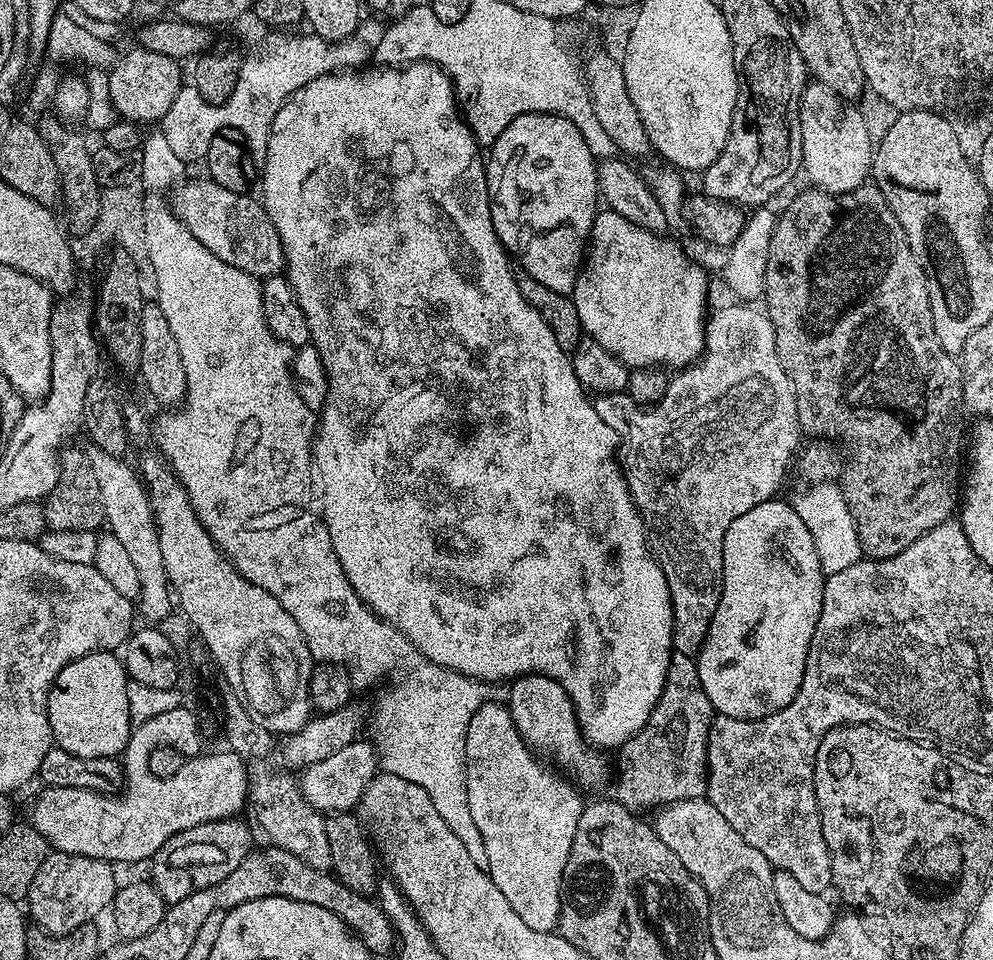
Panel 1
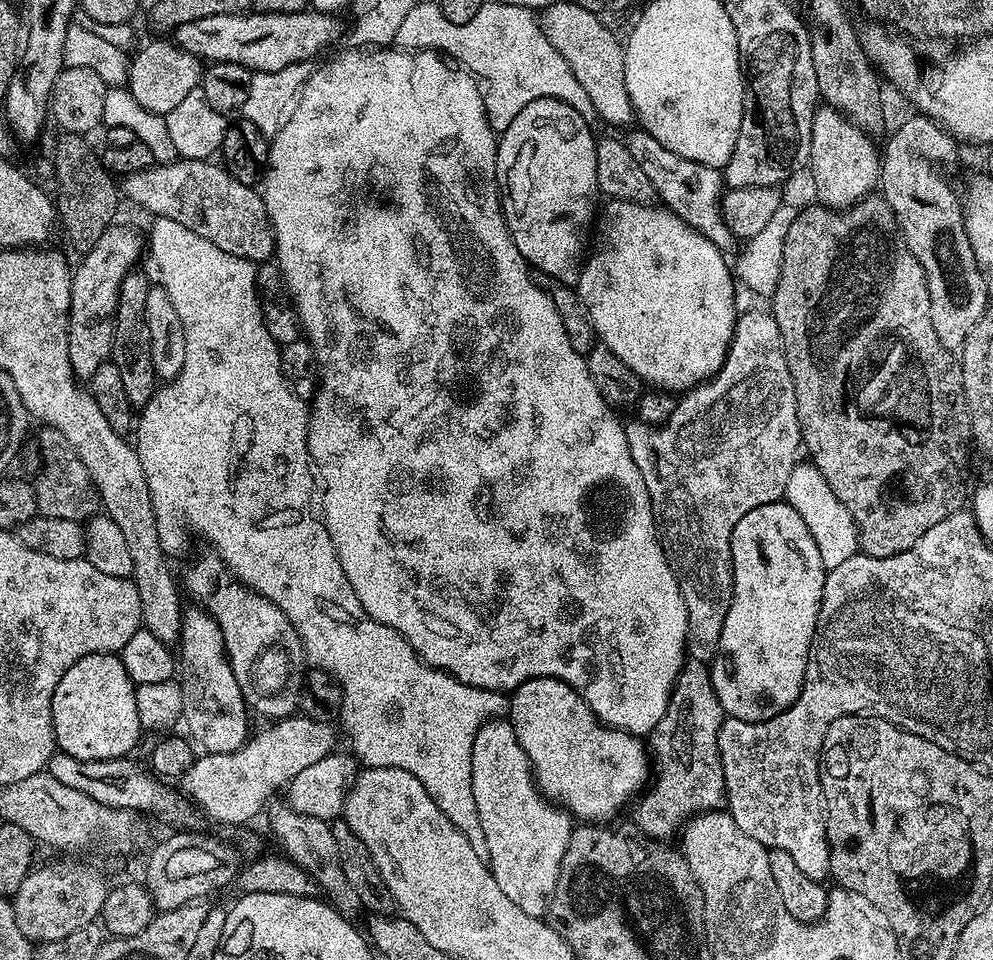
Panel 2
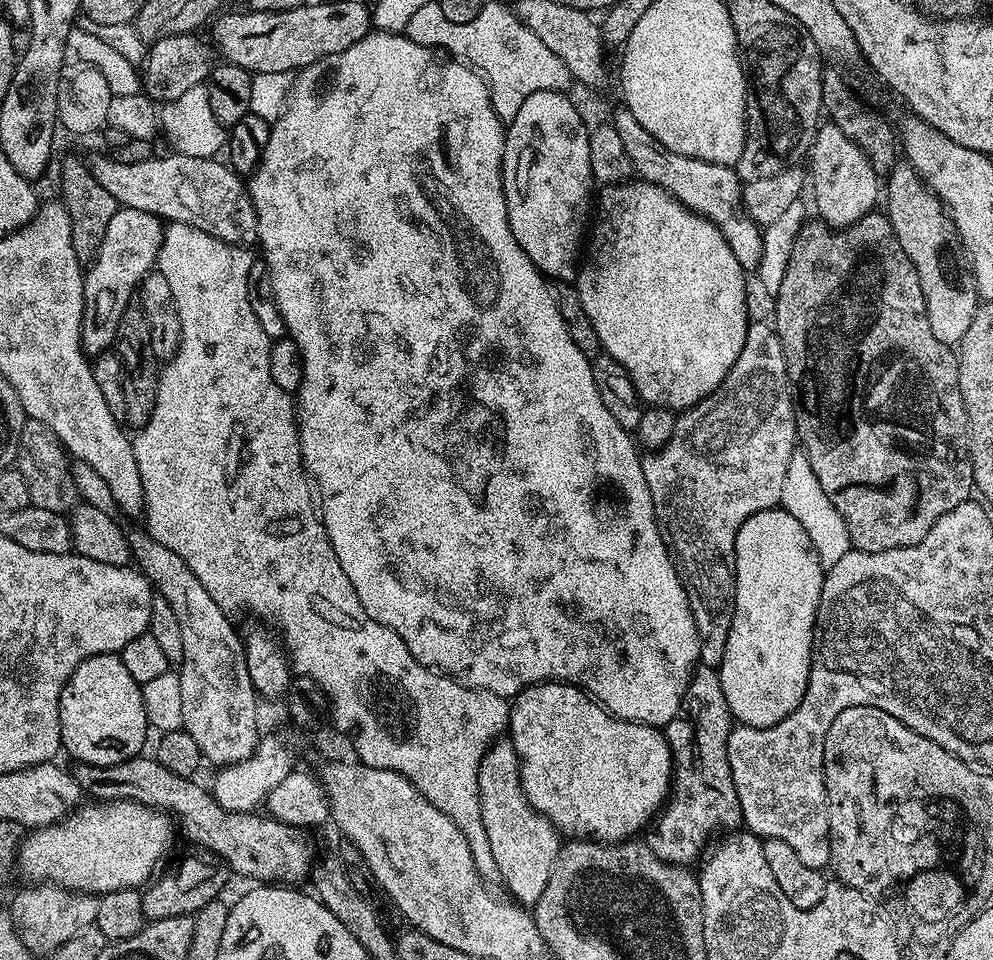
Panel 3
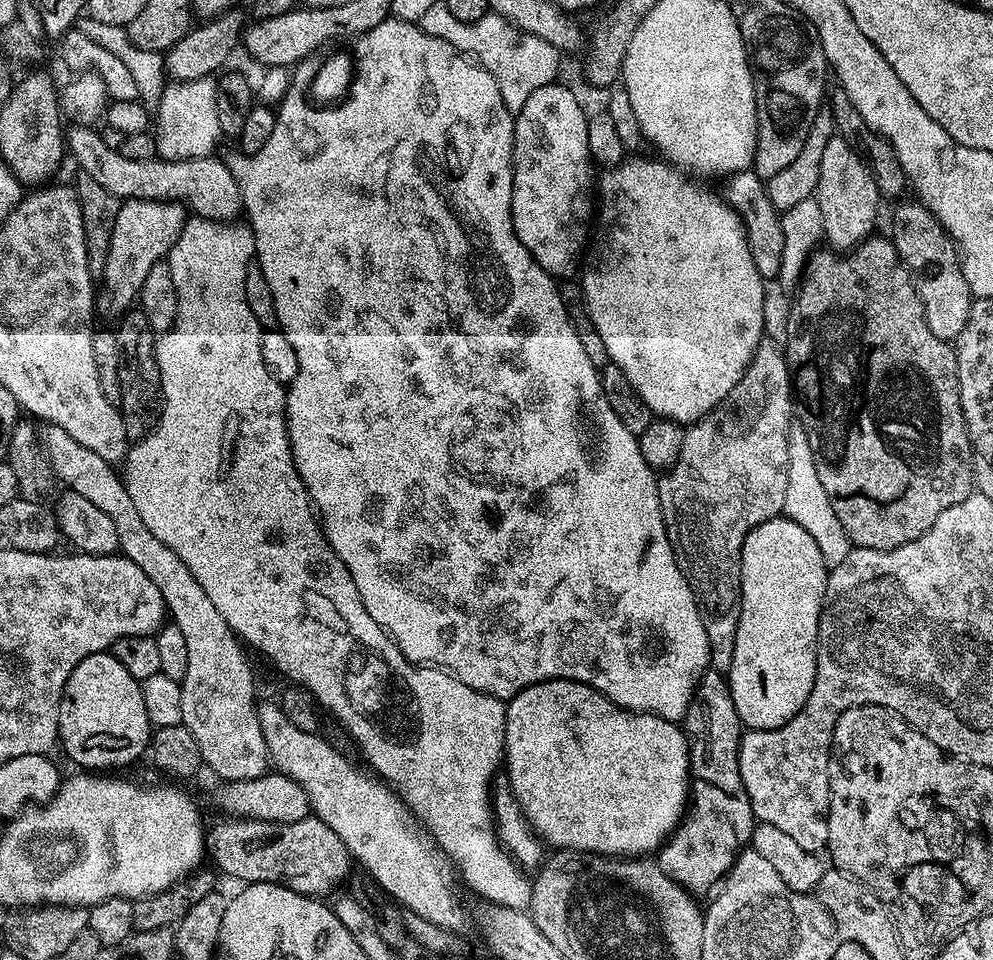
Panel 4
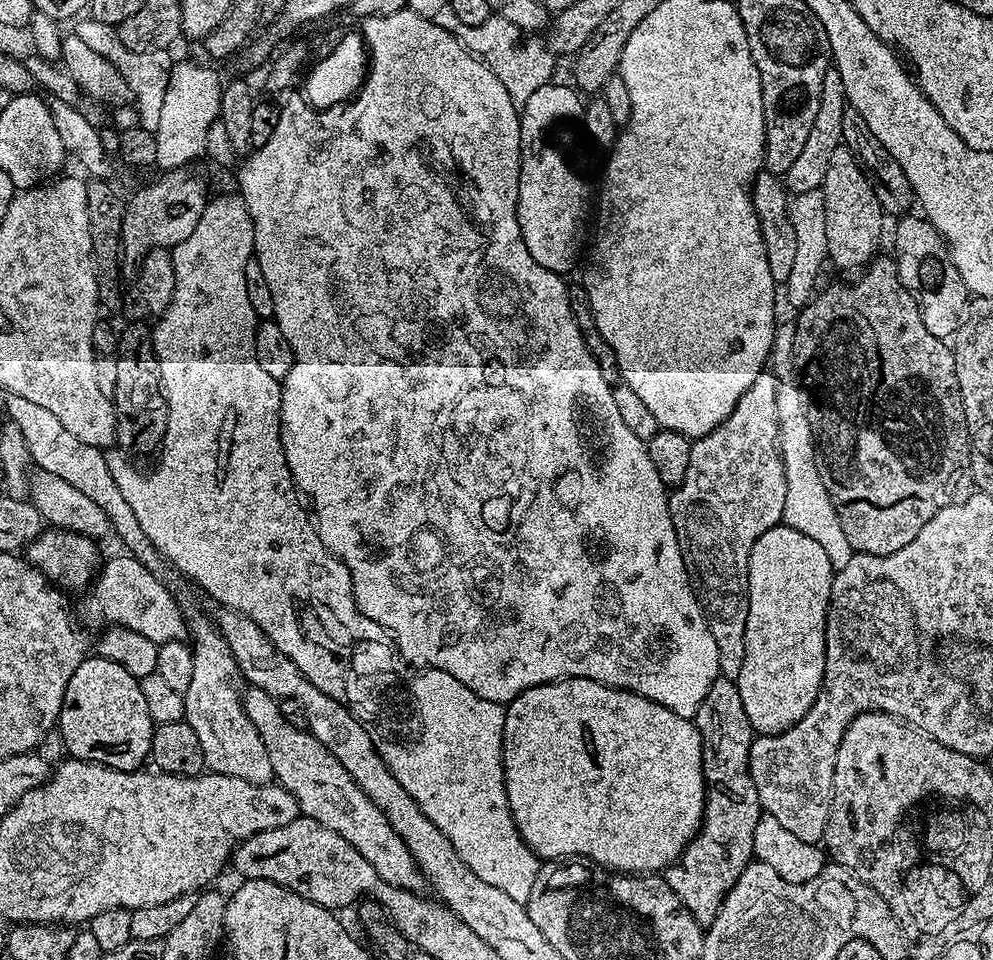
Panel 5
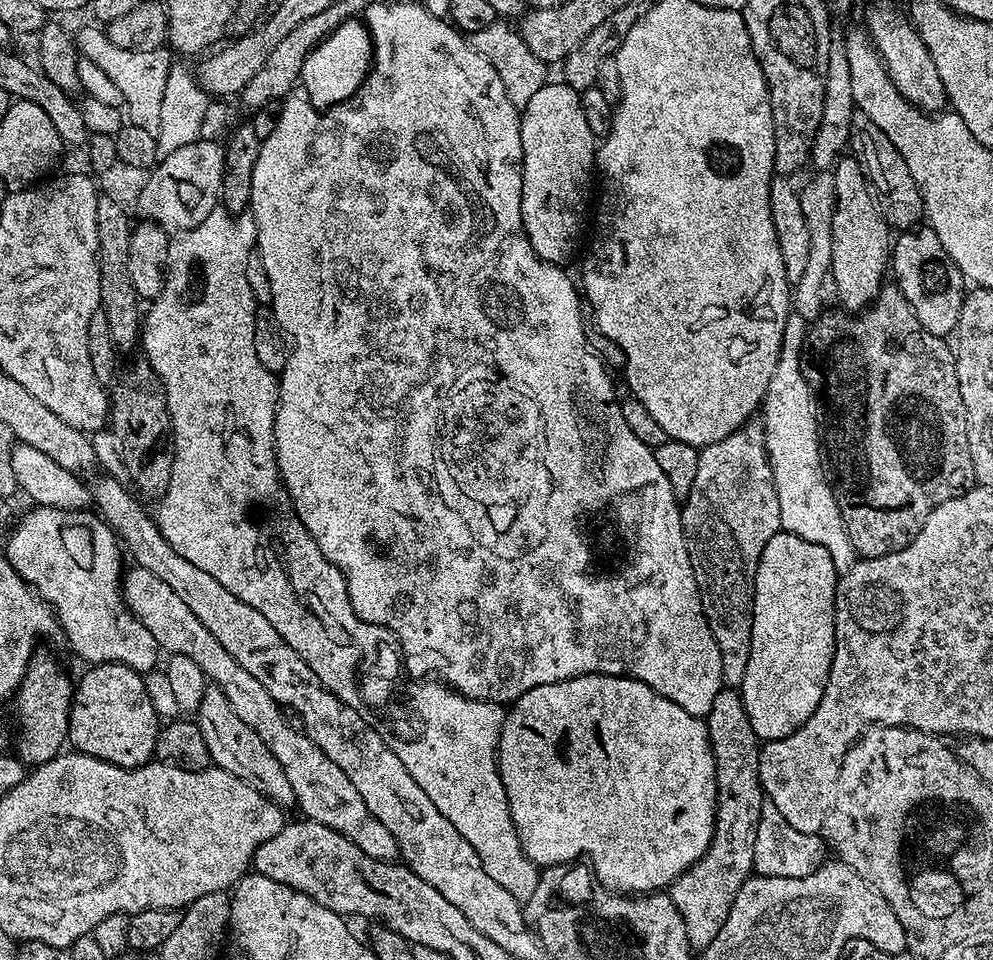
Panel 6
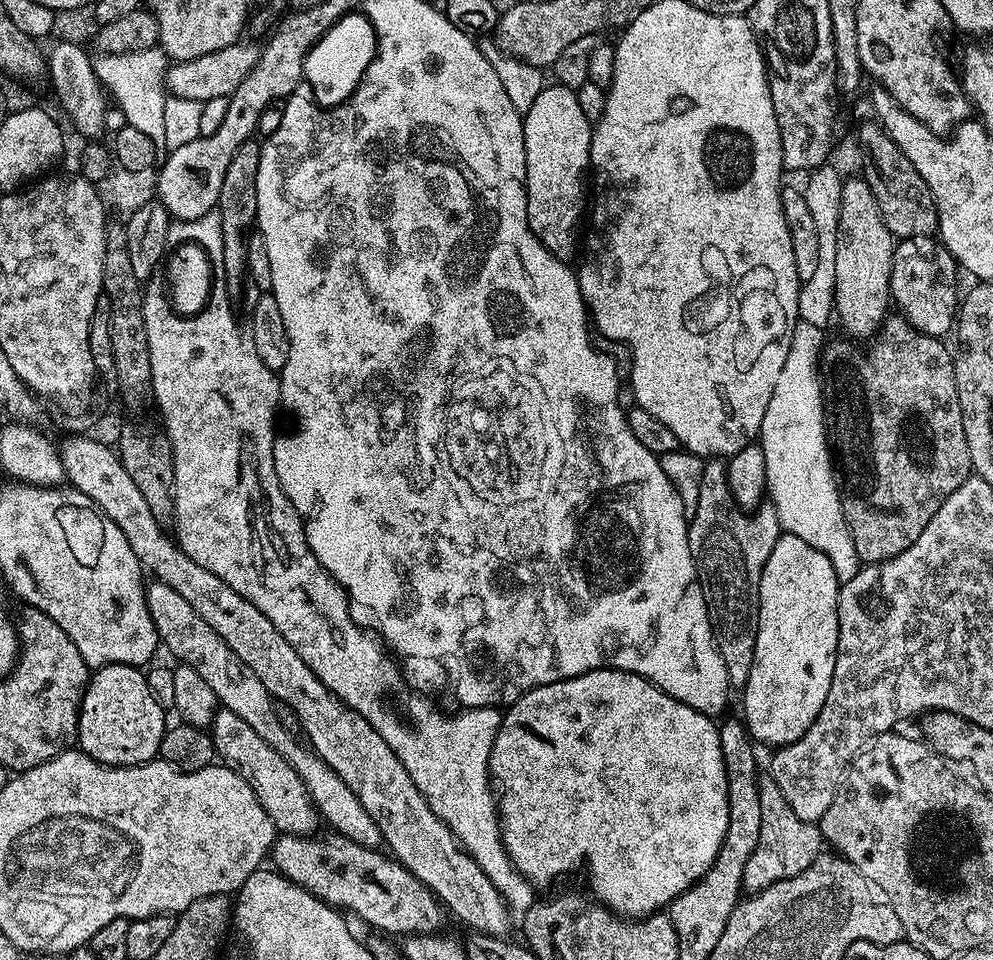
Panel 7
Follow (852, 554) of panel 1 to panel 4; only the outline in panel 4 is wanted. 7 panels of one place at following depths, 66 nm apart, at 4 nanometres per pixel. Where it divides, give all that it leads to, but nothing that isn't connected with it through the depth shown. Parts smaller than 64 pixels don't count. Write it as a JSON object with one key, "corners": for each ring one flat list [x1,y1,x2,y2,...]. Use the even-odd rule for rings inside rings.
{"corners":[[793,426,788,429,788,477,786,478,786,502,784,503,783,515,789,520,798,522,810,538,818,545,818,550,822,550,822,558,825,564,831,566,842,562,846,554,852,551,854,545,848,540,846,530,842,530,842,522,838,522,838,514,834,514,834,506,830,506,830,498,822,486,822,481,818,479,818,466,814,466,814,450,810,450,810,442,806,438,803,428]]}

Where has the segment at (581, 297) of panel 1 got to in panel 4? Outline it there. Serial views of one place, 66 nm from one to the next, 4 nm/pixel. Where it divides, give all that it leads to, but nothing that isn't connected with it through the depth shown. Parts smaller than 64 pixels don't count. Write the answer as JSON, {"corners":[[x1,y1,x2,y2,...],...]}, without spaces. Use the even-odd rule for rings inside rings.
{"corners":[[625,158,617,168,609,168,598,180,598,224,600,233,595,233,586,252,584,276,584,304,588,307,588,316,592,319,592,328,604,347,607,359,617,364,630,378,630,386,638,390,642,402,650,406,657,417,672,420,681,426,695,424,712,408,717,408,734,390,734,386,742,378,752,357,756,355,756,347,765,339,764,332,764,288,766,282,758,274,758,266,754,264,752,251,748,245,748,233,740,215,729,206,728,201,691,184,682,173,660,160,632,160]]}

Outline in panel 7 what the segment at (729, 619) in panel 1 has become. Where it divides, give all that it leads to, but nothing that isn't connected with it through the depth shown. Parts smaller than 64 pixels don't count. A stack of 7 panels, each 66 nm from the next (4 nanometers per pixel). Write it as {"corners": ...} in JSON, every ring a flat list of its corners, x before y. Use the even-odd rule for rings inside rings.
{"corners":[[784,532,778,542,774,542,774,550,770,550,770,558,766,558,760,575,760,609,754,662,750,666,750,678,746,678,742,689,742,719,748,735,757,745,783,746,798,742,798,738,810,730,814,718,818,718,818,710,822,710,822,702,826,702,826,694,830,694,830,682,834,678,841,583,834,574,834,566,830,566,830,558,826,558,822,550,814,550,810,542,802,542,802,538,789,532]]}

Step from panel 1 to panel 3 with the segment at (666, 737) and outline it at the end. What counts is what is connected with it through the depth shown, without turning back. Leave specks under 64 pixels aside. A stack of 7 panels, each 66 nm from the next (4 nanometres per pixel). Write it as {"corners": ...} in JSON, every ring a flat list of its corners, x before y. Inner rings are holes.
{"corners":[[700,664,692,672,679,714,666,726,674,765,672,787,646,836,650,850,654,850,654,854,664,862,695,865,705,851,704,843,711,838,715,828,736,830,741,827,742,810,738,790,734,790,728,757,728,735,733,727,732,712,726,706,726,694,722,694,719,671]]}

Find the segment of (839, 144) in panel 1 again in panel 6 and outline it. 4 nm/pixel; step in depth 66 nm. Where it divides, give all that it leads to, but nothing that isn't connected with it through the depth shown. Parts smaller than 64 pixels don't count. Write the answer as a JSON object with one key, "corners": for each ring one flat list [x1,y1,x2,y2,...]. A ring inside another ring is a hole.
{"corners":[[844,154,839,157,831,169,834,178,834,222,832,223,832,270,830,284,836,287,836,296,840,299,839,307,843,311,857,313,876,301,876,295,885,287,884,272,890,268,890,225,885,216,880,212,873,189,864,174,864,165,852,154]]}

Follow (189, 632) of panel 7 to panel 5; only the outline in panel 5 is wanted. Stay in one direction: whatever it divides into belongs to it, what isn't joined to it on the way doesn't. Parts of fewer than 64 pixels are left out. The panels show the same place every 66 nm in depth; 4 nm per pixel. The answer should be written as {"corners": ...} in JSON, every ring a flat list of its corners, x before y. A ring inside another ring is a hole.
{"corners":[[131,554,123,555,110,561,107,559,95,577,96,604,104,611,107,623,134,630,150,638,150,642,158,646,184,640,190,632,186,612,185,609,180,609,175,594,168,589,169,585,150,570,146,570,146,566,142,566,142,562,135,560],[248,686,243,689,242,699,246,718,254,722,266,746,266,754,270,754,275,783,294,794,300,803,301,813,322,822,322,826,330,826,334,834,342,834,342,838,346,838,346,842,350,842,350,846,354,846,354,850,358,850,358,854,362,854,362,858,378,870,383,880,399,888,419,889,422,875,410,850,406,850,406,842,398,838,394,826,386,820,386,814,370,802,354,778,350,778,342,762,338,762,338,758,334,758,334,754,330,754,330,750,326,750,326,746,322,746,322,742,318,742,311,732,299,726,290,726,290,722,282,718,280,701,275,696]]}

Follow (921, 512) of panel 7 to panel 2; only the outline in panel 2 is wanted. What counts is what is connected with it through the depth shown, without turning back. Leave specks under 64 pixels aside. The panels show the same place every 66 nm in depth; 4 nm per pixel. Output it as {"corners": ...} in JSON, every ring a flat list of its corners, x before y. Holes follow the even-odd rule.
{"corners":[[873,194,866,196,863,200,859,200,856,204,851,204,848,208,826,208,819,202,812,202,809,208,803,209,801,207,796,213,794,222,790,222,790,231,786,233,786,246,782,246,782,270,778,274,778,286,774,295,770,297,770,304,772,304,770,314,778,322,780,333,784,339,784,357,788,363,790,378,794,382,794,398,796,399,796,413,798,414,798,422,800,423,800,438,803,451,805,453,808,451,807,459,819,470,822,478,826,478,826,482,830,482,830,490,834,490,838,502,842,502,842,506,846,506,846,510,850,510,850,514,856,523,856,531,858,532,859,551,865,556,890,558,894,554,902,554,906,550,910,550,910,546,914,546,918,542,918,538,922,538,922,534,926,534,926,530,938,526,938,522,942,522,942,518,961,511,969,499,968,444,970,448,970,441,972,440,972,416,968,412,968,403,966,402,964,383,962,382,962,370,960,369,957,353,953,349,942,346,938,334,934,334,934,318,930,318,930,290,926,282,926,274,922,270,918,258,914,258,912,251,906,246,904,236,900,233,900,223,896,221,894,210,890,210,890,206,884,201,883,195]]}

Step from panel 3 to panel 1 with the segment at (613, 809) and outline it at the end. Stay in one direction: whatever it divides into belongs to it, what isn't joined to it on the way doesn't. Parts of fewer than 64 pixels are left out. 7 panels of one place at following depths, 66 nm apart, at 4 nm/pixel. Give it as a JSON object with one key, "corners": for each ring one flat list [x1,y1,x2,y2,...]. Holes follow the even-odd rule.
{"corners":[[535,674,513,679,506,707,512,716,518,734,522,734,528,747,539,750,541,753,542,751,549,752,556,759,557,769,568,774,576,772,575,779,581,785,590,783,592,776,599,774,600,760,596,757,599,755,589,747,584,735,580,733,580,723,576,721,572,699,568,697,566,690,558,681,550,679,549,676]]}

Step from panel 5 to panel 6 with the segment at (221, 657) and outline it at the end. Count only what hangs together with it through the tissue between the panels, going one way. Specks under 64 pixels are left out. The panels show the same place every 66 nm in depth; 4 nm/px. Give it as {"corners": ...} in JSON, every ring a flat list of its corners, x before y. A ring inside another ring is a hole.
{"corners":[[205,687,200,708,194,713,194,719,202,730,202,738,206,738,206,747,210,749,210,758,215,767,234,774,234,778,242,778,242,782,254,786,254,790,258,790,275,804,295,805,294,790,290,788,286,774,282,774,282,766,278,766,278,758,274,758,274,754,266,750,266,742,258,738,255,730,246,726,246,722,242,722,238,714,234,714,230,702,226,702,226,694,222,694,220,688]]}

